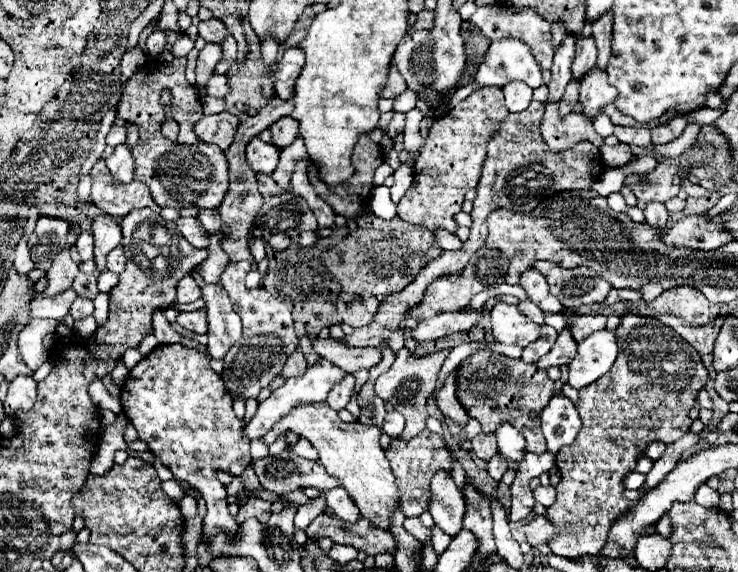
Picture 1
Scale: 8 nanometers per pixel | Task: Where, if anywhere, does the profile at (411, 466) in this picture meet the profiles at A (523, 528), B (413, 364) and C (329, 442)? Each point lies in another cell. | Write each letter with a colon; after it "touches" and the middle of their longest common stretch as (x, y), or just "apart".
A: apart
B: touches (412, 436)
C: touches (394, 477)

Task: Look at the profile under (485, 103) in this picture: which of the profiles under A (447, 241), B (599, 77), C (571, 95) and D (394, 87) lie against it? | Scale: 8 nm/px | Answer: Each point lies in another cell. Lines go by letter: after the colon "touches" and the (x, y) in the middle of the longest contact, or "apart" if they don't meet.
A: touches (444, 229)
B: apart
C: apart
D: apart

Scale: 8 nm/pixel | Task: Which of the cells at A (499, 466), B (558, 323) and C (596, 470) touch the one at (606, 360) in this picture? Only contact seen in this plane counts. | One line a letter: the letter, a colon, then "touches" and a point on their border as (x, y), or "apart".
A: apart
B: apart
C: touches (610, 366)

